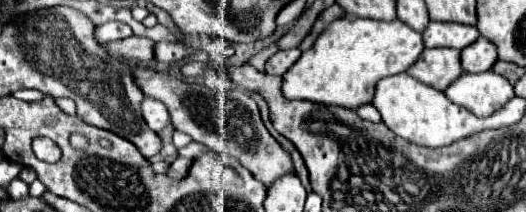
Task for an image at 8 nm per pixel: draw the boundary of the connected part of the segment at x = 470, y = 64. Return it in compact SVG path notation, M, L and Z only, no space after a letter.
M479 37L473 45L469 45L467 49L461 51L461 63L463 63L465 73L489 71L497 59L499 57L497 57L495 45L491 41L487 41L485 37Z

